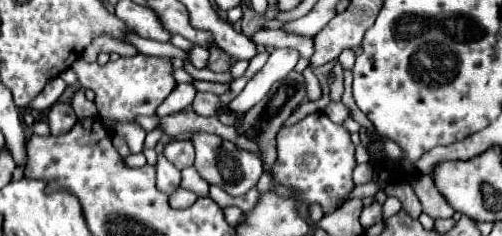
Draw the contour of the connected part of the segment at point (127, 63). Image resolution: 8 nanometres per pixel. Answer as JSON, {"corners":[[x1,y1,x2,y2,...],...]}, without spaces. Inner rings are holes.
{"corners":[[136,55,136,57,120,57,114,63,98,65,97,62,88,63,80,57,71,65,74,73,80,79,80,85,86,89,92,89,96,93,96,107,102,119,116,119,116,133,122,135,128,141,128,147,132,153,140,153,144,149,144,137,146,131,140,129,134,123,136,115,156,115,156,107,172,93,176,87,176,81,172,77,172,63,168,57,148,57,148,55]]}

